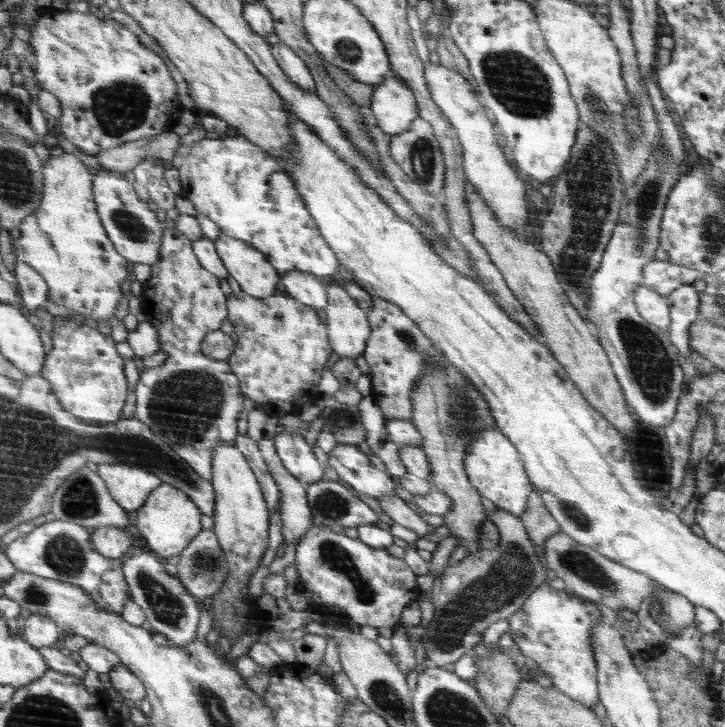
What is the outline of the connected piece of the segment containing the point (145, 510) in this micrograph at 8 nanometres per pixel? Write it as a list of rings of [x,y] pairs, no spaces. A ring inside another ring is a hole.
[[[164,483],[137,511],[137,527],[152,551],[162,556],[164,560],[174,558],[184,553],[190,543],[202,533],[202,509],[189,494],[186,494],[186,491]]]

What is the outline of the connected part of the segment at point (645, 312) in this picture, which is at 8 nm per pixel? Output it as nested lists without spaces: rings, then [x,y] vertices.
[[[644,284],[637,290],[634,296],[634,302],[637,304],[637,310],[642,319],[649,325],[654,325],[660,329],[669,329],[672,324],[672,318],[669,314],[668,298],[650,290]]]

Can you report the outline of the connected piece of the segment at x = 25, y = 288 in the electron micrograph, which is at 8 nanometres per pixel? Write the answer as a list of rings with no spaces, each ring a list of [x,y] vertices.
[[[20,260],[14,275],[21,286],[21,295],[30,314],[35,314],[46,300],[51,300],[48,282],[32,265]]]

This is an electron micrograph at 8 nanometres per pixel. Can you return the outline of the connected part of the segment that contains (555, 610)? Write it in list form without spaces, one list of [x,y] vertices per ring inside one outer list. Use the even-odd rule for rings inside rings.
[[[553,581],[542,583],[508,618],[514,644],[525,656],[538,664],[538,669],[551,678],[560,692],[589,708],[599,701],[597,662],[591,645],[591,628],[601,619],[593,601],[575,593],[568,594]]]

